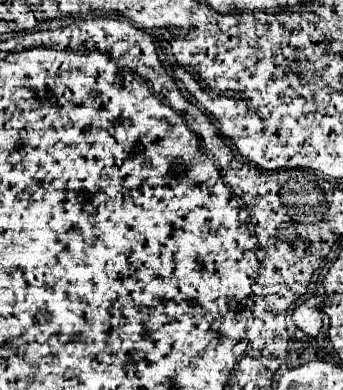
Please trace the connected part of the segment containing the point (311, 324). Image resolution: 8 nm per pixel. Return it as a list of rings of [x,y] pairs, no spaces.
[[[309,298],[307,302],[303,302],[301,306],[297,306],[293,312],[291,312],[291,318],[293,322],[309,336],[317,336],[319,328],[321,328],[321,304],[315,302],[313,298]]]

